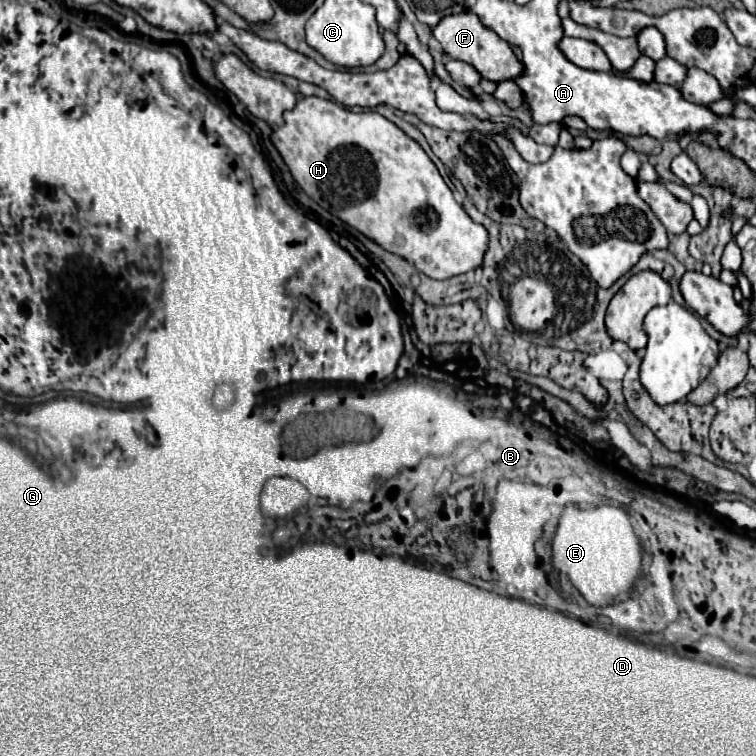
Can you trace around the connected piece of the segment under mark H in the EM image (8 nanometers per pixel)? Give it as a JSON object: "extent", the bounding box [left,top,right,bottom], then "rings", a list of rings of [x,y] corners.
{"extent":[271,97,487,279],"rings":[[[303,97],[301,101],[297,101],[295,109],[287,111],[283,117],[285,125],[275,129],[271,139],[287,167],[291,165],[293,179],[317,205],[321,205],[347,225],[355,227],[389,253],[411,261],[421,273],[431,279],[449,279],[481,267],[483,255],[487,251],[485,227],[475,223],[465,213],[429,155],[395,123],[375,111],[353,113],[337,105],[335,101],[319,97]]]}

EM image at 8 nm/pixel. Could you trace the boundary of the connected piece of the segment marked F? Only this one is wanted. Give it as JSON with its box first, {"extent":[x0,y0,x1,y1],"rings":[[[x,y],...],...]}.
{"extent":[433,13,523,83],"rings":[[[459,13],[459,15],[449,15],[449,17],[441,19],[441,23],[433,29],[433,37],[439,41],[441,49],[451,59],[471,63],[483,75],[483,79],[501,83],[505,79],[513,79],[513,77],[521,75],[521,71],[523,71],[523,65],[515,59],[509,43],[503,41],[495,31],[487,29],[479,21],[479,17],[475,17],[475,13]]]}

